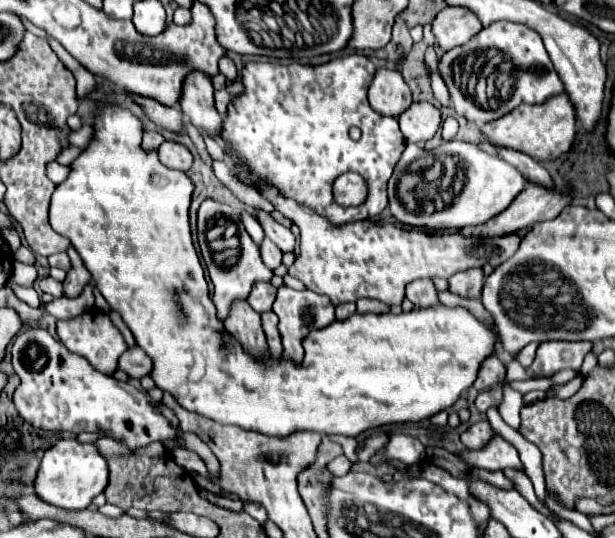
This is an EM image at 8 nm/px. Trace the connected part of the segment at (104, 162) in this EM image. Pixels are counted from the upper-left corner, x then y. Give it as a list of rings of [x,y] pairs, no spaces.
[[[106,107],[100,111],[98,119],[94,121],[94,129],[96,129],[96,137],[94,141],[88,145],[88,149],[72,163],[72,173],[68,175],[68,179],[64,183],[60,183],[52,195],[52,203],[50,203],[50,225],[54,231],[62,233],[64,237],[70,239],[70,243],[74,245],[74,249],[78,251],[78,255],[82,257],[86,269],[92,275],[94,285],[98,287],[98,291],[102,293],[102,297],[108,301],[110,309],[120,313],[120,317],[124,319],[124,323],[128,325],[128,329],[132,331],[136,345],[142,347],[148,357],[152,357],[152,371],[150,377],[154,379],[156,387],[160,387],[162,391],[168,391],[186,411],[198,413],[202,417],[208,417],[216,423],[222,425],[238,425],[242,429],[248,431],[256,431],[268,437],[278,437],[284,439],[292,433],[298,431],[316,431],[320,435],[346,435],[346,437],[356,437],[360,433],[364,433],[366,429],[374,429],[380,425],[388,425],[388,423],[416,423],[422,419],[428,419],[432,415],[436,415],[442,409],[448,409],[450,405],[454,405],[458,401],[458,397],[462,395],[462,391],[466,391],[478,373],[478,367],[482,363],[484,357],[492,355],[494,343],[496,343],[496,335],[486,329],[470,311],[462,309],[462,307],[444,307],[444,305],[434,305],[434,307],[426,307],[426,309],[412,309],[410,313],[400,313],[400,315],[392,315],[392,313],[384,313],[384,315],[358,315],[354,313],[350,319],[346,321],[334,321],[332,325],[312,331],[302,339],[302,347],[304,347],[304,359],[302,363],[296,363],[292,359],[274,359],[272,355],[266,357],[252,357],[250,353],[246,353],[242,349],[240,343],[232,341],[226,331],[224,331],[224,323],[218,319],[216,315],[216,307],[208,295],[208,283],[204,279],[204,271],[200,265],[200,259],[196,255],[196,249],[192,245],[192,237],[190,237],[190,223],[188,223],[188,207],[190,207],[190,195],[192,195],[192,181],[186,177],[186,173],[182,171],[172,171],[166,169],[156,153],[144,153],[140,149],[140,141],[142,141],[142,125],[140,121],[128,111],[128,109],[118,109],[118,107]]]

